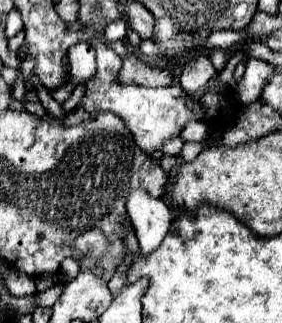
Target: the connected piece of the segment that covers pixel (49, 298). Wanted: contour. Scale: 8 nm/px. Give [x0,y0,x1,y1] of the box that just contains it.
[35,283,65,307]

